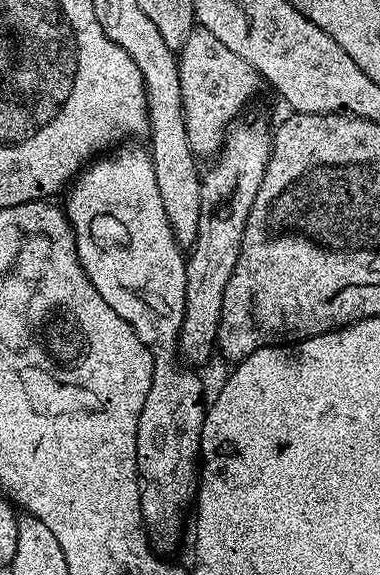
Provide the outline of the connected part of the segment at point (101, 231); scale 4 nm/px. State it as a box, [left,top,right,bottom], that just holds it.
[62,144,206,547]

